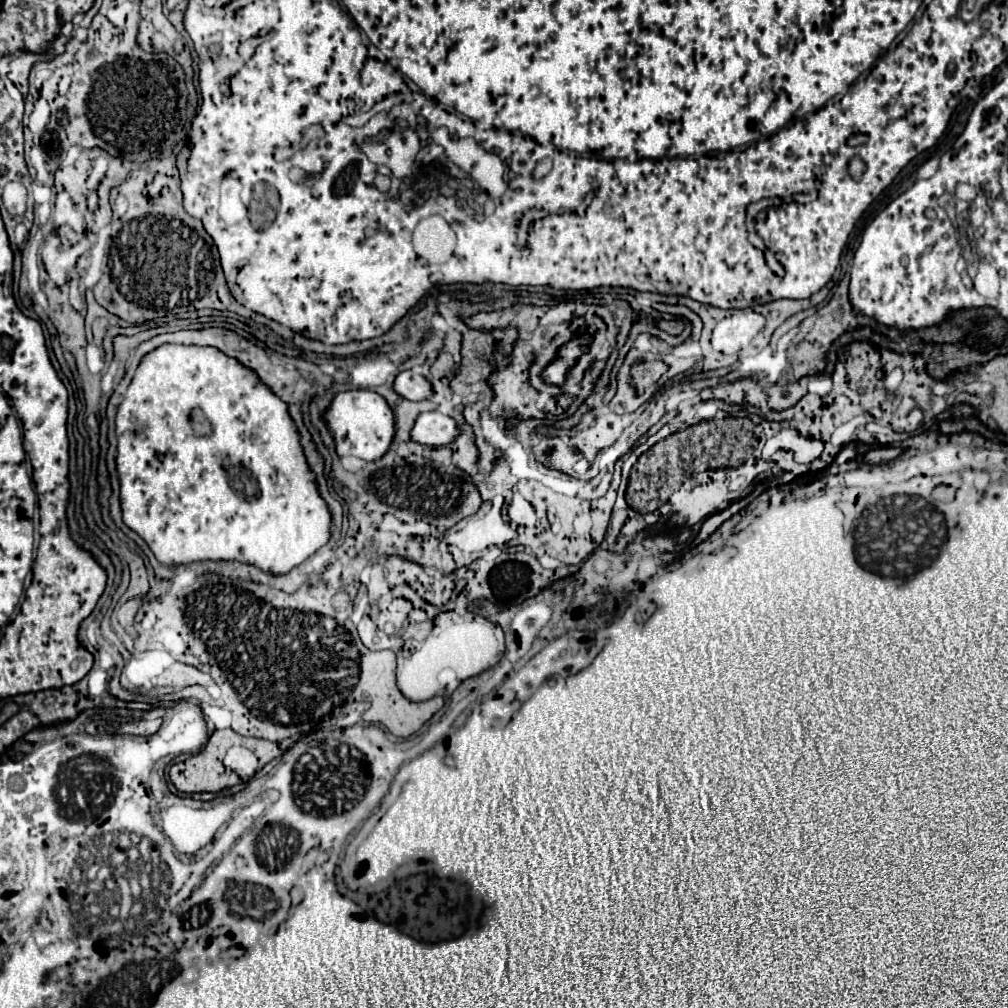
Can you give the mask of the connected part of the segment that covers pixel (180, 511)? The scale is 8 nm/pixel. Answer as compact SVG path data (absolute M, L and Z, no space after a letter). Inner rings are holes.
M165 343L159 345L157 349L149 351L139 367L135 369L135 375L131 383L127 385L125 397L117 407L115 415L115 435L117 435L117 471L119 471L119 497L121 497L121 513L123 513L123 523L133 529L149 549L153 551L155 559L161 565L167 567L177 567L177 565L187 565L195 561L241 561L247 565L253 565L269 575L285 575L293 567L301 565L307 557L311 557L317 549L321 549L329 539L331 539L331 511L325 499L319 493L319 485L315 481L315 473L311 471L305 453L299 445L301 437L297 433L295 421L289 415L289 407L285 401L281 401L271 387L267 387L259 375L239 363L235 357L225 355L217 347L203 347L203 345L177 345L177 343ZM199 407L207 419L213 425L213 431L209 435L197 437L191 429L189 423L189 409Z

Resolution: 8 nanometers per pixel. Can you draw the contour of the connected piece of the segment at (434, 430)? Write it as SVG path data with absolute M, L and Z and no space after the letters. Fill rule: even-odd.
M429 411L419 415L411 437L423 445L449 445L459 437L459 427L453 417L439 411Z

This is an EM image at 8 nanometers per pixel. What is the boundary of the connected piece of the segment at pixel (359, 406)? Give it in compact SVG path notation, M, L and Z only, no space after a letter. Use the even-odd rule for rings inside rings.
M353 389L339 393L327 409L325 421L337 441L337 453L341 457L353 455L365 461L377 461L381 459L381 455L385 455L395 435L395 415L389 403L385 401L385 397L369 389Z

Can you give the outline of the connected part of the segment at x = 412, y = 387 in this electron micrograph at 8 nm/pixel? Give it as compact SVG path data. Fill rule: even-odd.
M411 369L399 373L399 377L395 379L395 391L411 401L425 401L435 395L431 383L423 377L423 373Z

